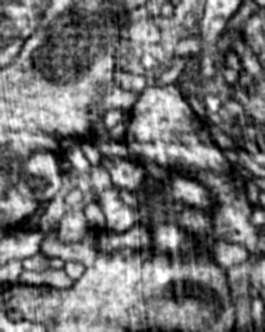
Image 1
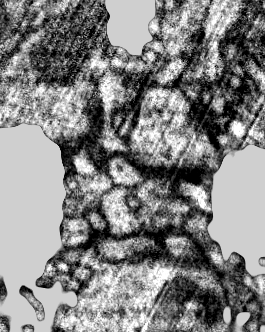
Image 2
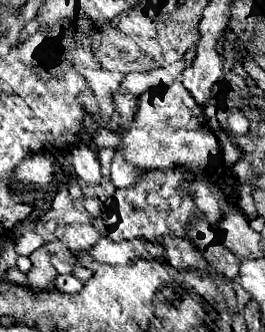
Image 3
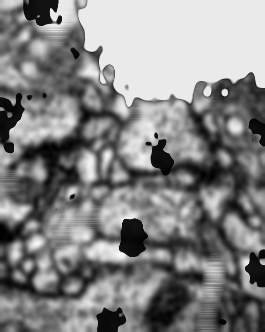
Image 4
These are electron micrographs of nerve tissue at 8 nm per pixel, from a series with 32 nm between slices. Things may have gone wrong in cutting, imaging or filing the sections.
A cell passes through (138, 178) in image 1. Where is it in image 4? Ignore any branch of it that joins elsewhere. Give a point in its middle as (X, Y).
(119, 175)

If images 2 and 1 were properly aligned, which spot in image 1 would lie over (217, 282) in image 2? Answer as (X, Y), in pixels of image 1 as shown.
(219, 281)

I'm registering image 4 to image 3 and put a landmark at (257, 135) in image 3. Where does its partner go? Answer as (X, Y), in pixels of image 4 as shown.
(254, 139)

